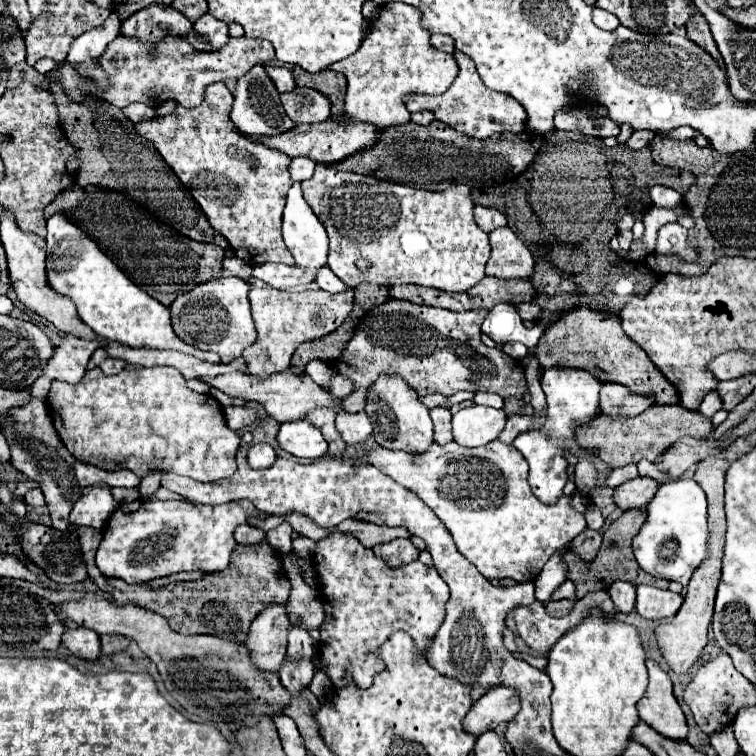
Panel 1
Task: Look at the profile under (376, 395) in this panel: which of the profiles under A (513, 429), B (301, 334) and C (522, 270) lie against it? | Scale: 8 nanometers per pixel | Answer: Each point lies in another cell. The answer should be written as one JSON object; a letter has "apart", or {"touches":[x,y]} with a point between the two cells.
{"A":"apart","B":"apart","C":"apart"}

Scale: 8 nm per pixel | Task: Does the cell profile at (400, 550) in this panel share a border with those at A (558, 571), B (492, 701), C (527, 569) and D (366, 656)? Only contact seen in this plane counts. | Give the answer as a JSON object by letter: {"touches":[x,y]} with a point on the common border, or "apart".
{"A":"apart","B":"apart","C":"apart","D":{"touches":[391,565]}}

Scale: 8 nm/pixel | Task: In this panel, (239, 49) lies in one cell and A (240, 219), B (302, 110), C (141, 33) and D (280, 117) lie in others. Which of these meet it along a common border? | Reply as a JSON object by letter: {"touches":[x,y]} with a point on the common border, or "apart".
{"A":{"touches":[203,96]},"B":"apart","C":{"touches":[151,43]},"D":{"touches":[249,70]}}

